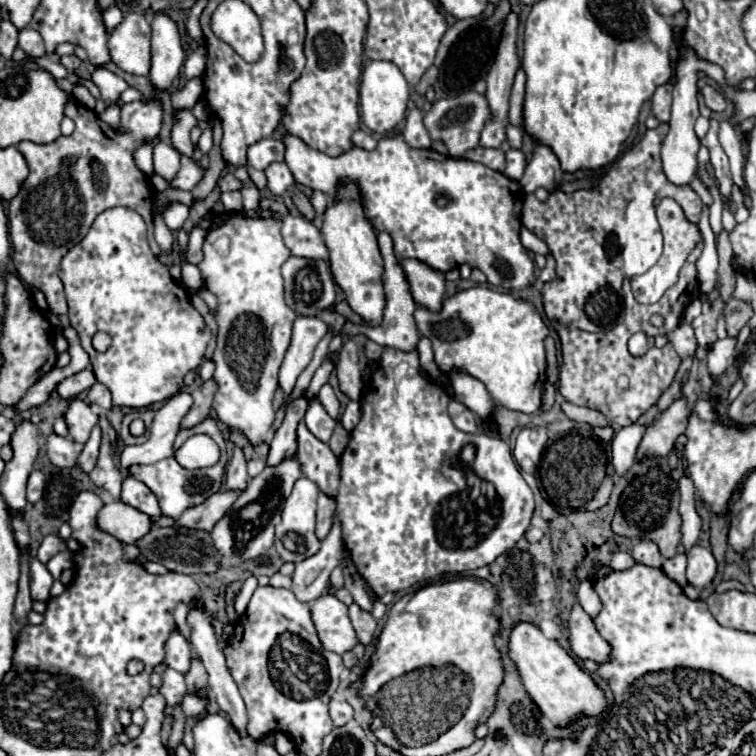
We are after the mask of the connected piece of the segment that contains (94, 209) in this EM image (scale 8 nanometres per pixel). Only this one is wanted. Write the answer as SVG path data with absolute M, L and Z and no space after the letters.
M60 79L58 85L70 95L68 117L72 117L76 129L72 135L60 135L52 143L38 145L32 141L22 141L18 145L20 153L28 161L30 175L8 207L10 241L14 249L12 263L22 281L46 295L48 309L54 315L68 311L64 285L58 277L58 265L62 257L86 237L98 213L124 205L138 211L144 217L148 231L154 231L150 199L152 187L148 177L134 165L132 155L134 149L146 139L158 137L162 127L160 99L126 103L122 107L122 127L126 127L128 133L122 135L72 97L72 85L68 79Z

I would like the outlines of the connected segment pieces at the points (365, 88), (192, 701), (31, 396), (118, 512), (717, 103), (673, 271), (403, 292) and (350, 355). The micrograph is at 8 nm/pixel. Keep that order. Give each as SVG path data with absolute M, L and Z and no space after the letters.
M368 61L361 75L359 105L364 125L374 133L388 133L406 117L406 103L410 99L410 85L392 61Z
M186 695L182 701L182 711L186 713L186 735L184 735L184 745L188 747L188 751L192 753L194 747L194 737L192 737L192 729L198 723L198 715L206 709L208 699L202 699L198 695Z
M54 367L50 373L46 373L40 381L36 381L36 383L28 389L26 397L24 397L20 403L16 403L16 407L18 407L18 409L30 409L30 407L34 407L34 405L46 403L48 395L54 391L56 383L60 383L62 379L66 379L66 377L70 377L70 375L72 375L72 373L68 371L68 367L66 367L66 369Z
M122 501L106 503L98 515L98 527L122 543L136 543L140 537L144 537L152 523L150 517L140 513L138 509L124 505Z
M706 85L706 87L702 89L702 95L704 95L706 105L708 105L712 111L724 111L724 109L726 109L726 99L722 97L722 93L720 93L716 87Z
M662 199L660 205L656 207L656 217L662 229L662 237L664 237L664 253L662 257L656 261L656 265L652 265L644 275L636 275L630 277L630 285L632 285L632 293L640 303L656 303L666 289L670 289L676 281L678 281L678 271L684 265L688 253L694 249L694 245L702 239L700 229L696 225L692 225L684 213L682 207L674 201L674 199Z
M378 233L378 245L380 245L380 253L384 257L384 291L386 291L386 309L384 309L384 321L378 327L368 327L368 331L360 331L358 335L364 335L368 339L372 339L374 343L382 345L382 347L392 347L392 349L400 349L400 351L416 351L416 345L420 341L420 333L416 329L414 323L414 309L416 303L412 301L410 289L408 289L408 281L398 265L398 259L394 255L392 249L392 239L388 233Z
M344 343L342 351L336 359L336 377L340 383L340 391L352 399L362 399L362 375L360 375L360 355L356 343Z

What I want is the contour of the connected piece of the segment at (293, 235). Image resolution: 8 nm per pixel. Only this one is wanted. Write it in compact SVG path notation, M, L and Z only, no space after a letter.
M286 215L282 225L284 245L294 257L328 259L328 249L320 231L302 215Z

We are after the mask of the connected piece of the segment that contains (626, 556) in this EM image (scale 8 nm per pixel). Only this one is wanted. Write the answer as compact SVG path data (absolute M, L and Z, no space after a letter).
M616 553L610 561L610 567L616 571L624 571L624 569L630 569L634 565L636 565L636 559L630 553Z

